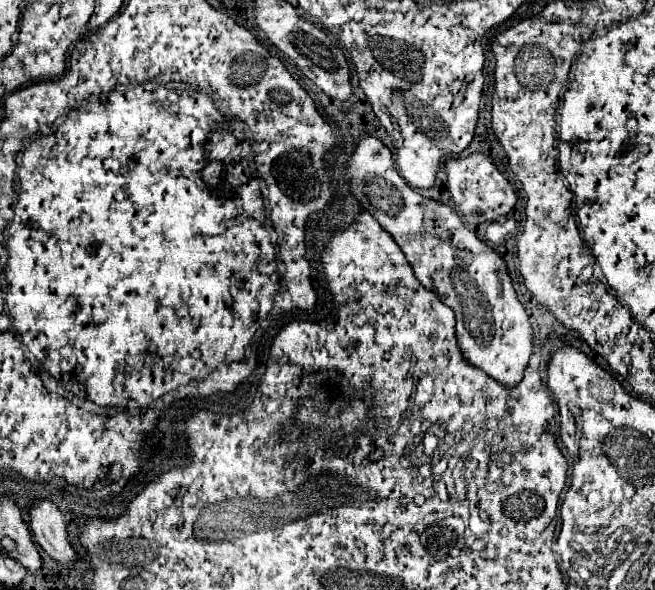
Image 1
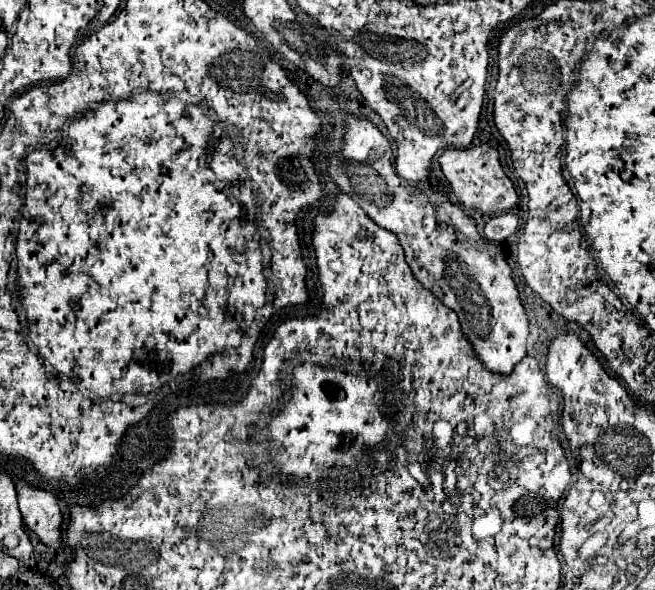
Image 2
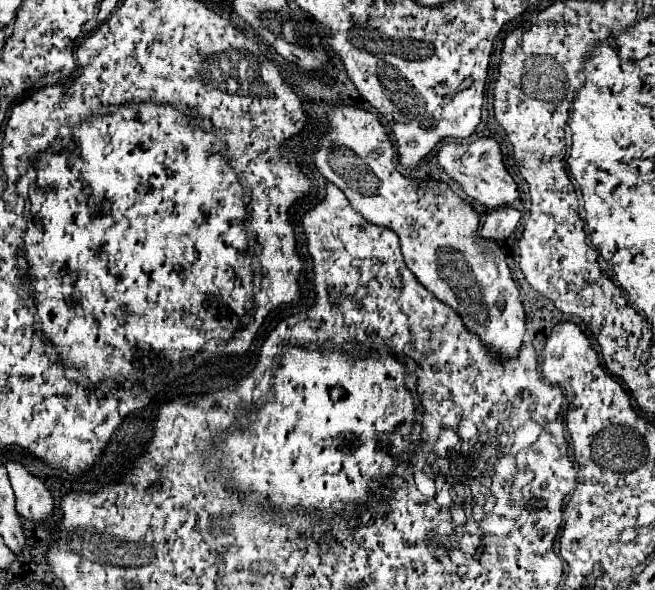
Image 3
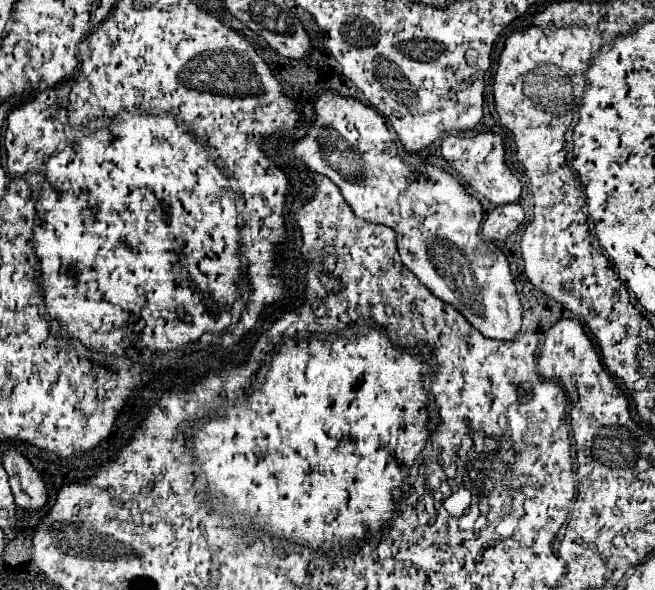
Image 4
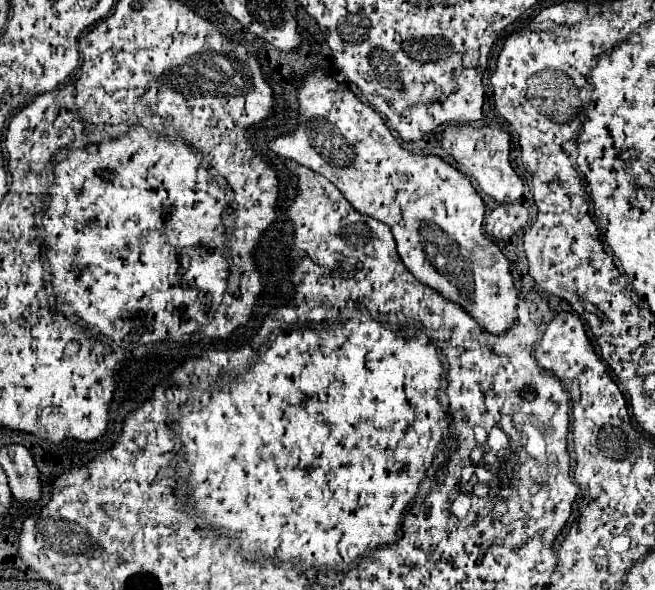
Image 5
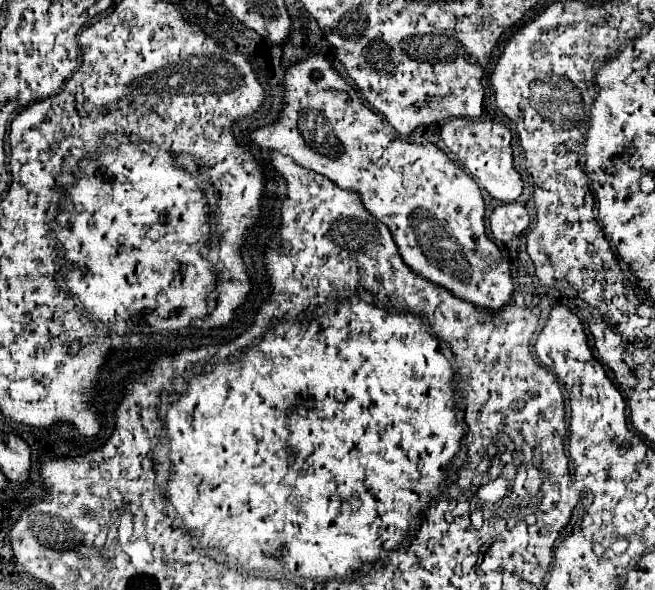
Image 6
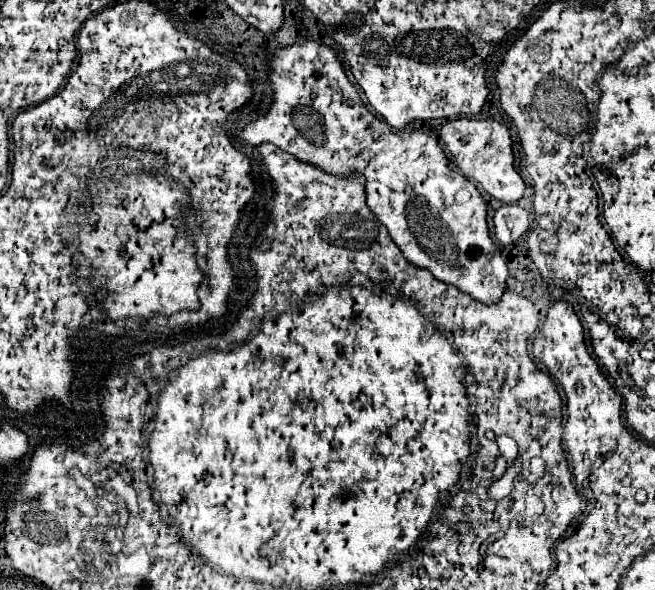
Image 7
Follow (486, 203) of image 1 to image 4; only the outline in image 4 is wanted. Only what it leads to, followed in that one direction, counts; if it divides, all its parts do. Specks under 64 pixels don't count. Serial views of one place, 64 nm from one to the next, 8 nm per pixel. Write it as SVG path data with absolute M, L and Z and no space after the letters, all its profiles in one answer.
M476 132L472 136L446 136L442 142L442 158L464 178L470 190L490 204L510 204L520 198L522 186L518 178L508 170L504 162L504 144L498 134L492 132Z

